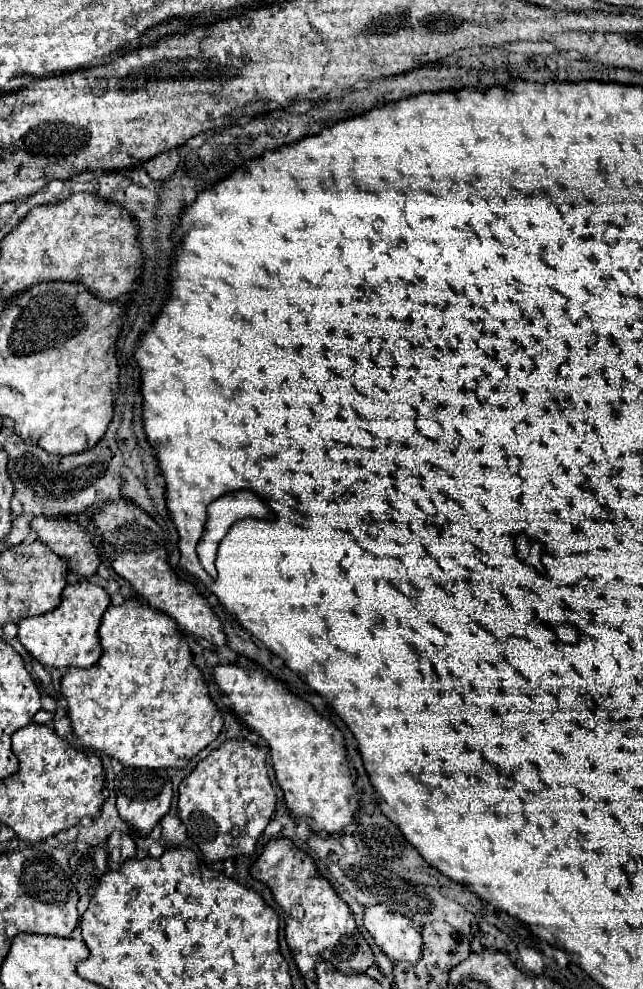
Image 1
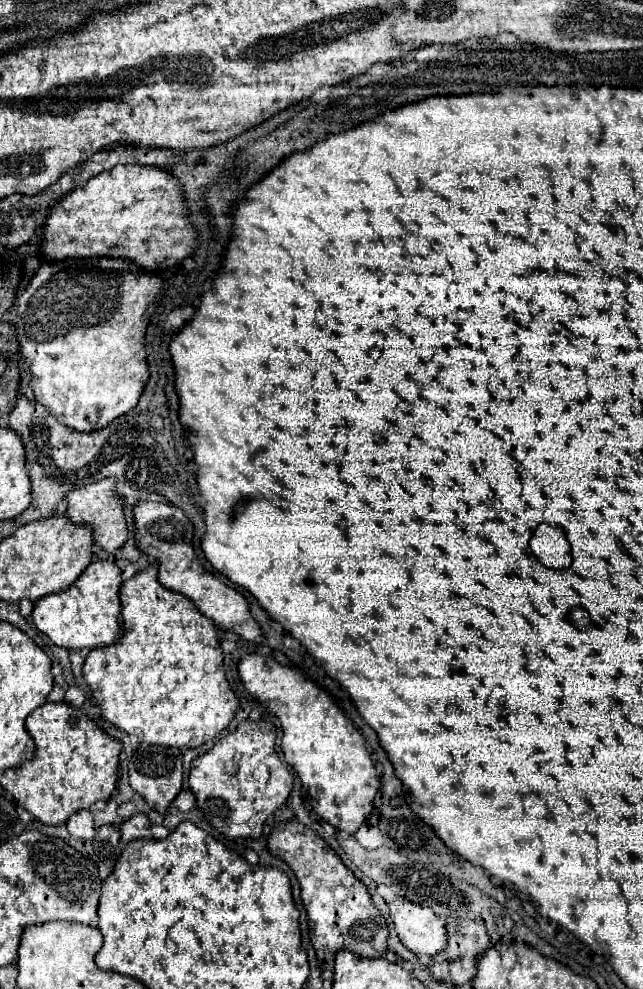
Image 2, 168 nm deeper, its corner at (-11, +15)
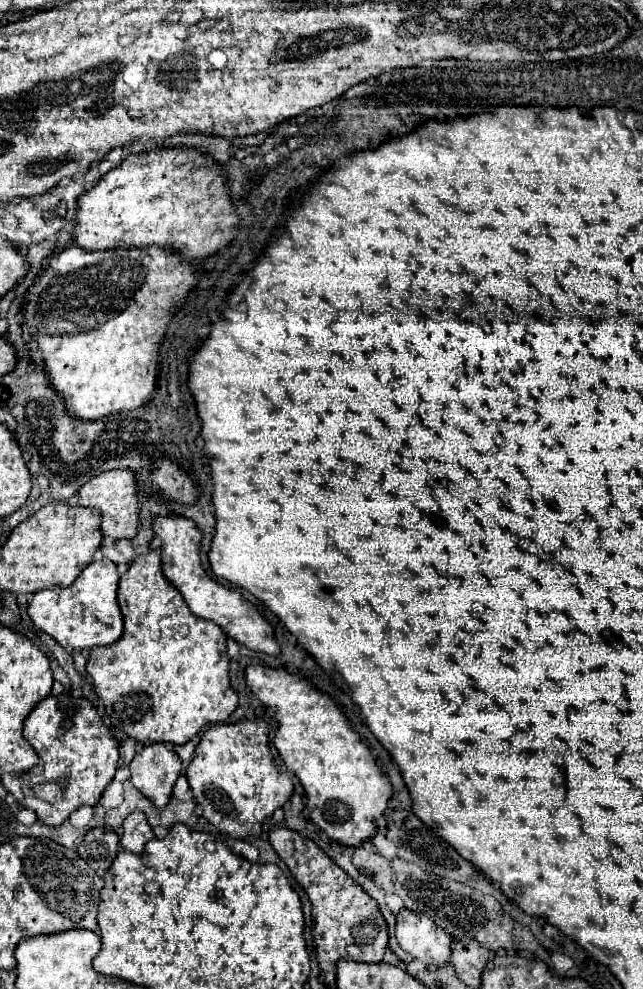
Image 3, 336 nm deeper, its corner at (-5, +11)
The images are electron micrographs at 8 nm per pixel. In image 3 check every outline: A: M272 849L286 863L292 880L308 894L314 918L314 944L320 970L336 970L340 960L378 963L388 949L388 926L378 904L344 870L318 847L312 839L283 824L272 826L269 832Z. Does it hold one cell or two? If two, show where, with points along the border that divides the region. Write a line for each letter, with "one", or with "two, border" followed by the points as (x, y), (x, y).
A: one

